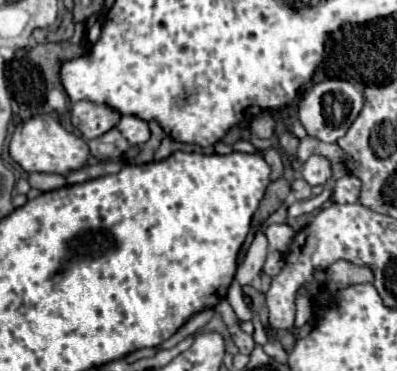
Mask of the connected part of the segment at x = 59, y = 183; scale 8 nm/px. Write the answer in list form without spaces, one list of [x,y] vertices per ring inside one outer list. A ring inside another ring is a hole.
[[[33,172],[33,174],[29,174],[29,184],[31,184],[31,188],[37,188],[41,192],[49,192],[49,190],[63,188],[67,182],[65,182],[65,176],[59,176],[59,174]]]

